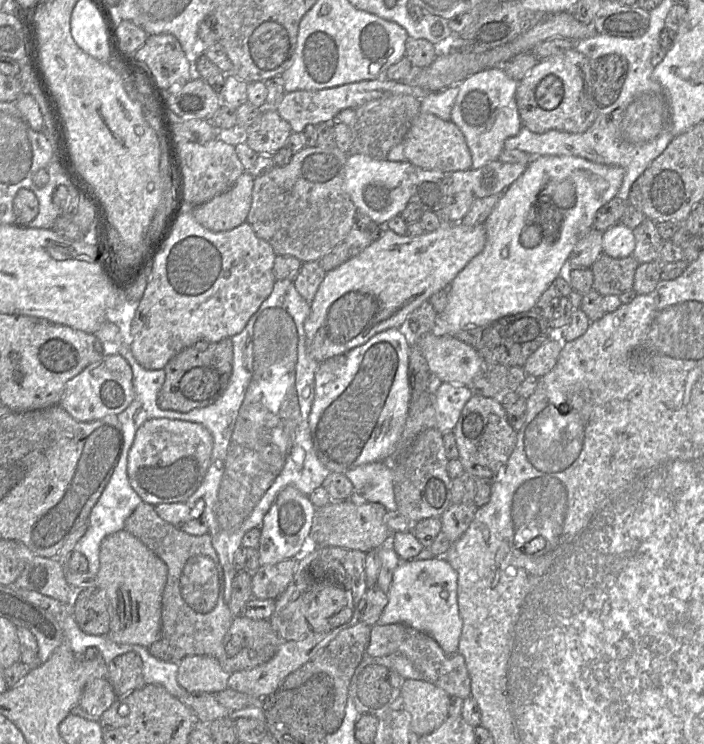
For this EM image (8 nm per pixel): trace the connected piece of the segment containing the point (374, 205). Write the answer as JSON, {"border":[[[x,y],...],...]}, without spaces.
{"border":[[[349,153],[345,166],[345,191],[358,211],[368,215],[378,225],[386,225],[390,219],[400,215],[410,202],[418,170],[409,161],[378,160],[364,154]]]}

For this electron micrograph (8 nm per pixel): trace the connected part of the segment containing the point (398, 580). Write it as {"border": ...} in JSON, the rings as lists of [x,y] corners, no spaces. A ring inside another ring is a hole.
{"border":[[[444,557],[402,560],[393,573],[388,603],[377,624],[407,624],[434,638],[446,654],[455,654],[463,629],[457,589],[457,572]]]}

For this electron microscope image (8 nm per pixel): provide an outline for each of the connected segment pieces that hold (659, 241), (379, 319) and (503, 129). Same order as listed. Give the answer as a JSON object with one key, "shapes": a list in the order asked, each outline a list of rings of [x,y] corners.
{"shapes":[[[[646,218],[633,229],[633,233],[636,245],[632,256],[637,262],[643,264],[659,260],[664,240],[656,228],[656,223]]],[[[462,223],[442,224],[437,230],[419,236],[398,235],[386,228],[383,235],[373,241],[360,254],[326,272],[304,323],[306,347],[319,363],[365,344],[374,335],[392,328],[400,328],[408,316],[439,290],[449,287],[457,274],[485,246],[486,231],[483,224],[465,226]]],[[[502,67],[480,71],[459,85],[458,96],[451,112],[451,121],[463,133],[472,156],[472,169],[499,160],[505,141],[516,136],[523,127],[519,116],[516,90],[518,81],[510,78]]]]}

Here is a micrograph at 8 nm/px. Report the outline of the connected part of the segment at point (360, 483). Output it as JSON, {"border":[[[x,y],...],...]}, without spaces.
{"border":[[[389,461],[357,466],[345,473],[355,492],[367,502],[382,504],[387,512],[398,510],[394,494],[394,476]]]}

